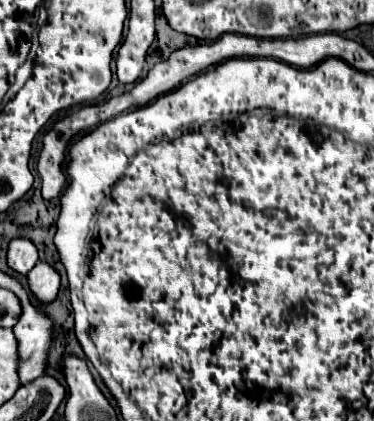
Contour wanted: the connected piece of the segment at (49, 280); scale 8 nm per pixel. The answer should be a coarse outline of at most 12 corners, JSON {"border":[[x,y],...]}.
{"border":[[38,262],[28,272],[28,290],[38,306],[54,302],[60,276]]}

